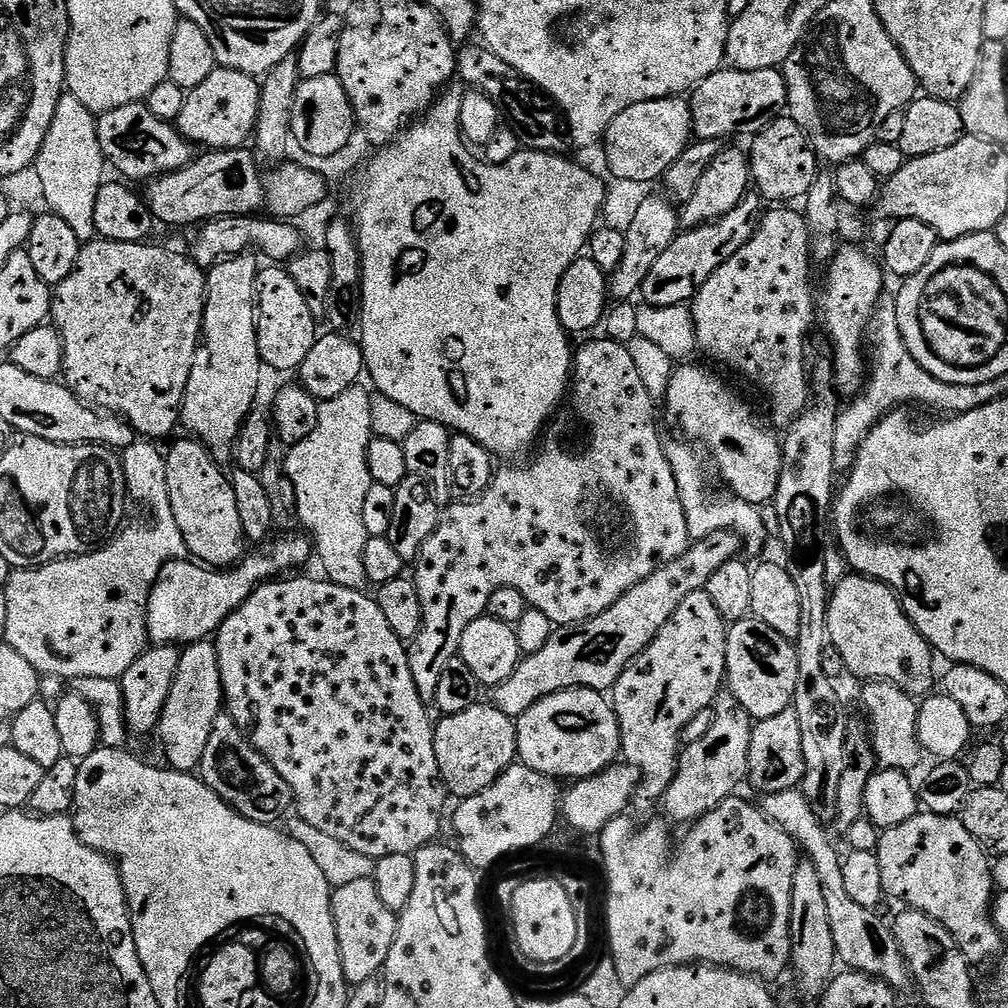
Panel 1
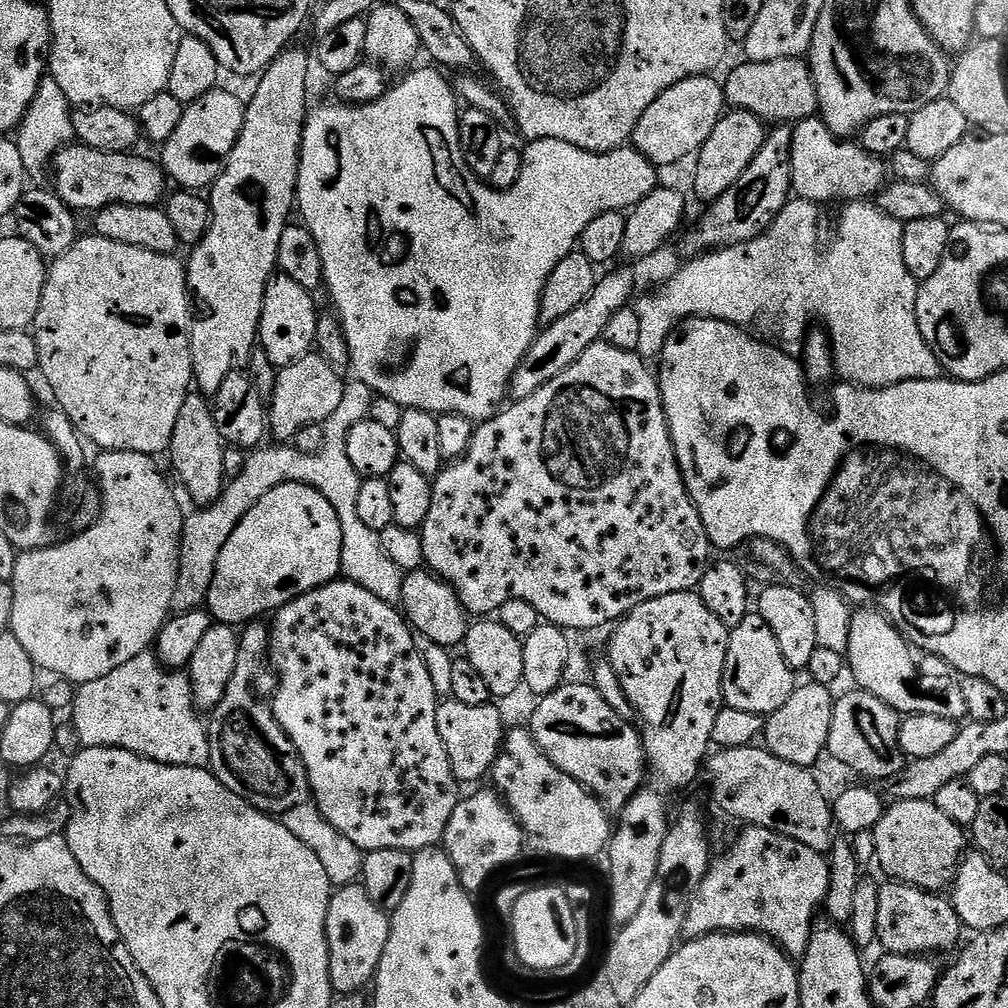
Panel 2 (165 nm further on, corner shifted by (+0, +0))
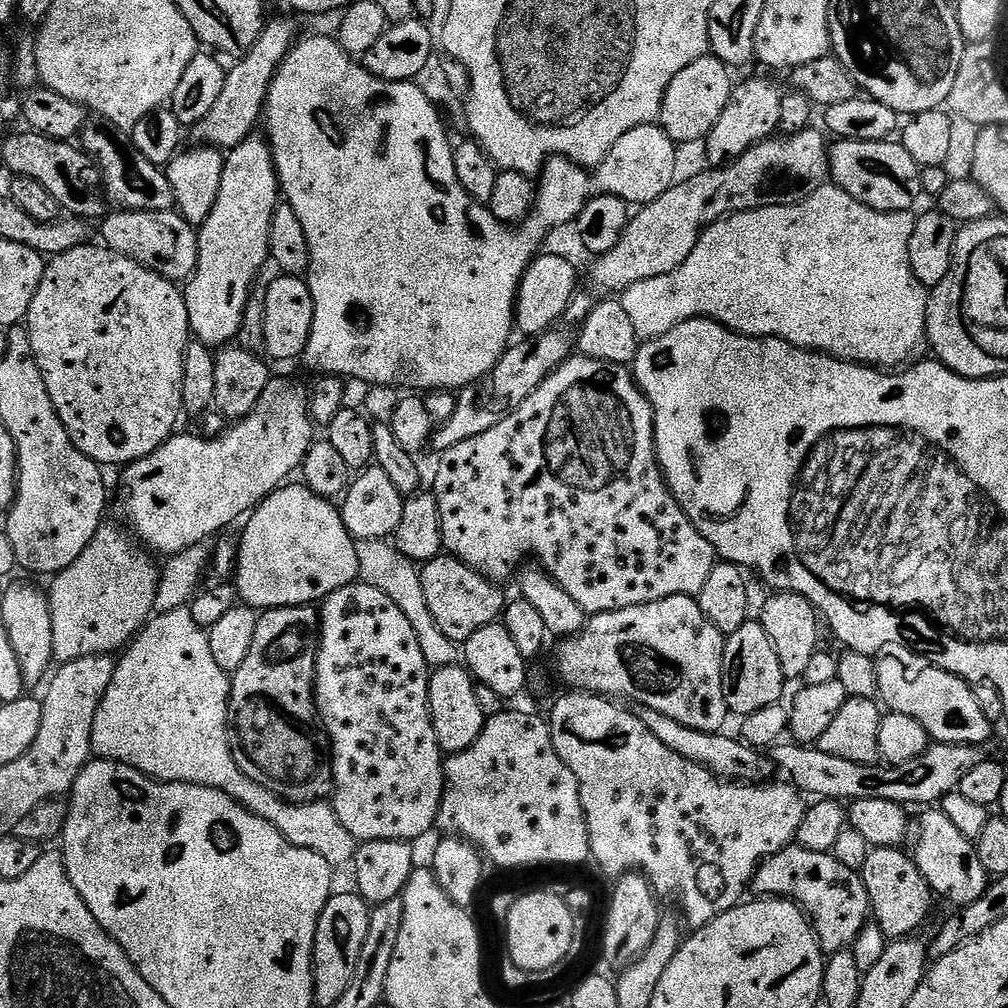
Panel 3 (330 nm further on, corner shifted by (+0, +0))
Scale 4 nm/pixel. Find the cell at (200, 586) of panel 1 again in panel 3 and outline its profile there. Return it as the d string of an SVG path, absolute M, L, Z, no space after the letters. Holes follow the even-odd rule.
M289 483L281 486L276 491L264 499L262 503L247 517L248 525L244 528L244 533L238 539L238 559L236 561L236 571L234 573L234 587L236 595L247 607L257 610L267 610L269 608L302 608L322 602L326 597L333 596L336 592L341 592L346 586L357 583L360 571L358 570L358 550L357 541L352 539L352 535L346 530L344 519L340 517L340 509L333 501L324 500L318 494L311 492L303 483Z

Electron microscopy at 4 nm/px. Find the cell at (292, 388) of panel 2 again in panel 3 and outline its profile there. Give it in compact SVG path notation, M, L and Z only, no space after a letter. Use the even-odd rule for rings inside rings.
M269 379L266 390L262 390L262 398L258 398L251 414L235 421L221 438L174 434L163 446L154 450L154 454L127 465L120 480L120 512L124 515L123 523L132 524L135 539L157 557L178 556L192 546L208 542L211 536L230 527L239 516L247 517L271 492L289 479L287 476L295 468L297 471L303 465L314 443L314 425L308 412L309 395L307 387L303 388L292 380Z

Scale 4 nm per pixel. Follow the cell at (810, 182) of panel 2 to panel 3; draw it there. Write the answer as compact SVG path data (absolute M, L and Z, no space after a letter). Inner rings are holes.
M892 138L878 142L836 140L828 153L828 170L831 183L879 212L912 212L916 199L922 196L920 165L910 158L903 143Z

